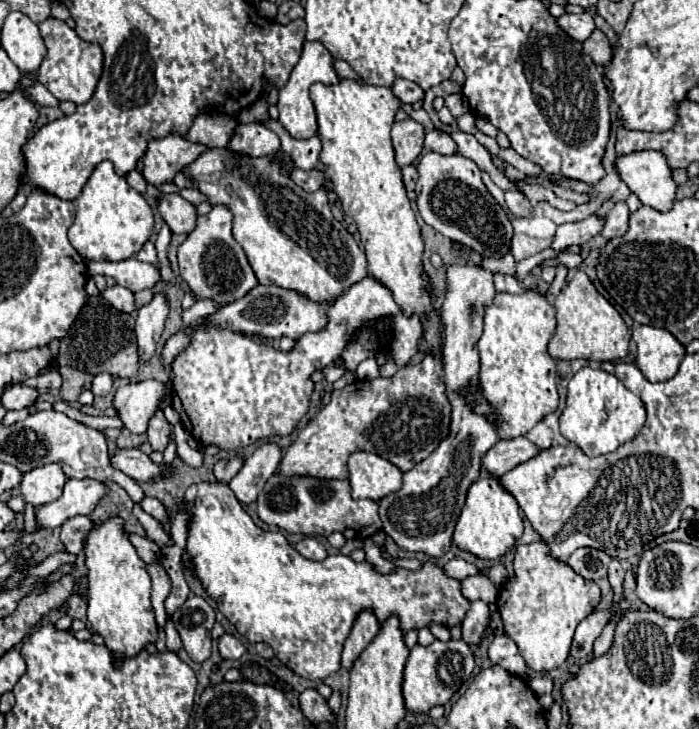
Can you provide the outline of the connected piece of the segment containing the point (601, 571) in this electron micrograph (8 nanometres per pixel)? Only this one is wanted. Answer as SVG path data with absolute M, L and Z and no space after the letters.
M578 548L574 554L570 554L570 566L574 572L588 580L600 580L606 576L610 556L604 550L594 550L594 548Z

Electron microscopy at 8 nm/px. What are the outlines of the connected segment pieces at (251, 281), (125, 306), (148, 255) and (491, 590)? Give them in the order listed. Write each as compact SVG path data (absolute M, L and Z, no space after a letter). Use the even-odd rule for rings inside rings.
M214 206L210 214L198 218L196 228L178 246L178 270L180 270L182 280L188 282L190 294L196 300L214 300L220 306L226 306L226 304L230 304L230 302L246 296L258 284L258 280L256 280L256 276L254 276L248 260L246 260L246 254L244 254L242 246L232 238L232 214L224 206Z
M114 286L114 288L106 288L102 292L102 298L112 304L114 308L122 310L122 312L128 312L132 314L136 310L136 304L134 304L134 292L122 288L122 286Z
M146 242L146 244L142 246L142 250L136 254L136 258L138 258L140 262L156 264L156 248L154 248L154 244L152 244L152 242Z
M478 574L478 576L470 576L470 578L462 580L462 594L468 600L482 600L486 604L492 604L492 602L496 602L498 590L484 574Z

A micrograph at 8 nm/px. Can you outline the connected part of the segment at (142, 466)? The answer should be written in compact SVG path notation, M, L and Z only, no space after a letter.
M116 448L110 454L110 466L122 470L136 482L148 482L164 476L164 470L156 466L144 452L138 448Z

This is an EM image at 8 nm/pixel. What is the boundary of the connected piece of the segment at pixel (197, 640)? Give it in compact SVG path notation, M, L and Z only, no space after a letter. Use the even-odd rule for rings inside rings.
M190 594L188 600L172 614L172 622L182 638L184 650L194 662L204 662L210 656L210 630L214 626L214 610L212 606L200 598Z

